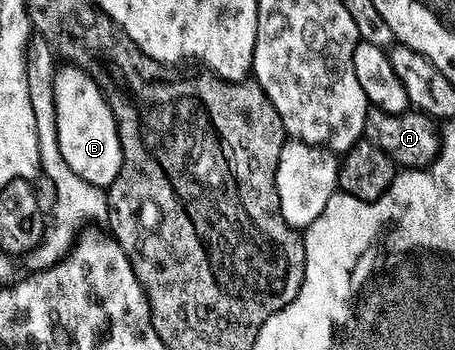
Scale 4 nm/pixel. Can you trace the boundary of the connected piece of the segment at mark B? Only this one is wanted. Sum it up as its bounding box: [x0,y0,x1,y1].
[55,65,122,188]

